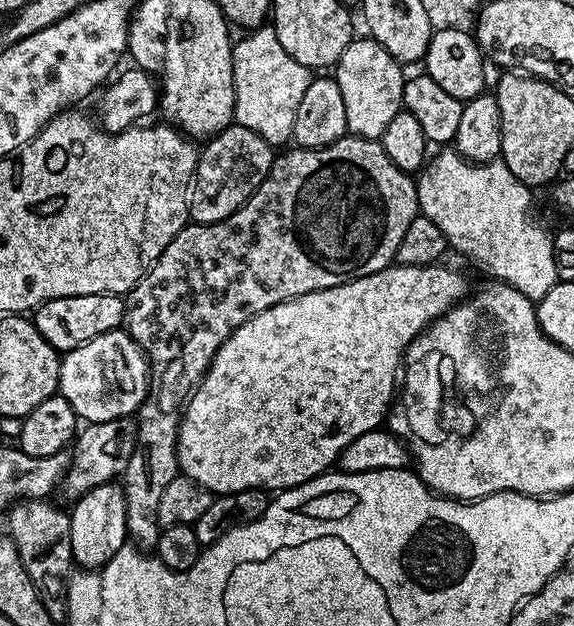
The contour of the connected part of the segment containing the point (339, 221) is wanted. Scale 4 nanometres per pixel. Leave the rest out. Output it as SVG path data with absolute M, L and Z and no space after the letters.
M347 136L328 144L324 148L316 148L315 150L290 148L287 154L279 153L275 157L272 168L260 184L260 188L256 188L254 195L240 209L232 212L232 216L207 226L187 224L174 237L172 244L168 244L168 248L164 248L164 252L159 256L157 262L151 265L143 278L132 287L130 293L125 295L126 317L124 319L124 329L132 340L136 340L138 347L146 353L146 360L150 364L150 388L146 392L146 398L136 411L138 424L136 448L132 452L132 460L128 460L128 468L120 475L124 504L128 512L126 532L139 547L157 547L160 533L158 524L160 496L163 494L164 488L168 488L168 484L172 484L172 480L179 477L180 474L178 469L178 426L182 423L182 411L186 409L186 403L189 402L194 389L201 384L206 369L210 367L210 361L216 356L220 344L224 344L224 340L228 340L228 336L233 330L240 328L240 324L244 324L252 316L256 316L276 304L287 302L290 298L296 296L304 296L308 292L339 286L345 282L356 280L360 276L372 276L384 267L391 265L396 259L396 248L400 248L400 240L404 240L404 232L408 232L408 224L412 224L412 220L419 217L420 214L415 183L415 179L411 175L406 174L400 168L396 168L396 164L392 164L392 160L388 160L388 152L384 152L381 141L373 138Z

